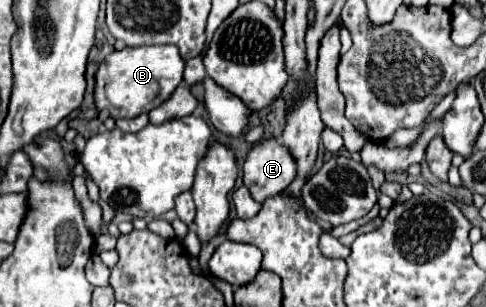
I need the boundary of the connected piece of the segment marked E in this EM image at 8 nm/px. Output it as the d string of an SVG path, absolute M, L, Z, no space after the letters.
M276 138L256 144L244 162L244 186L256 202L278 196L294 180L294 158Z

